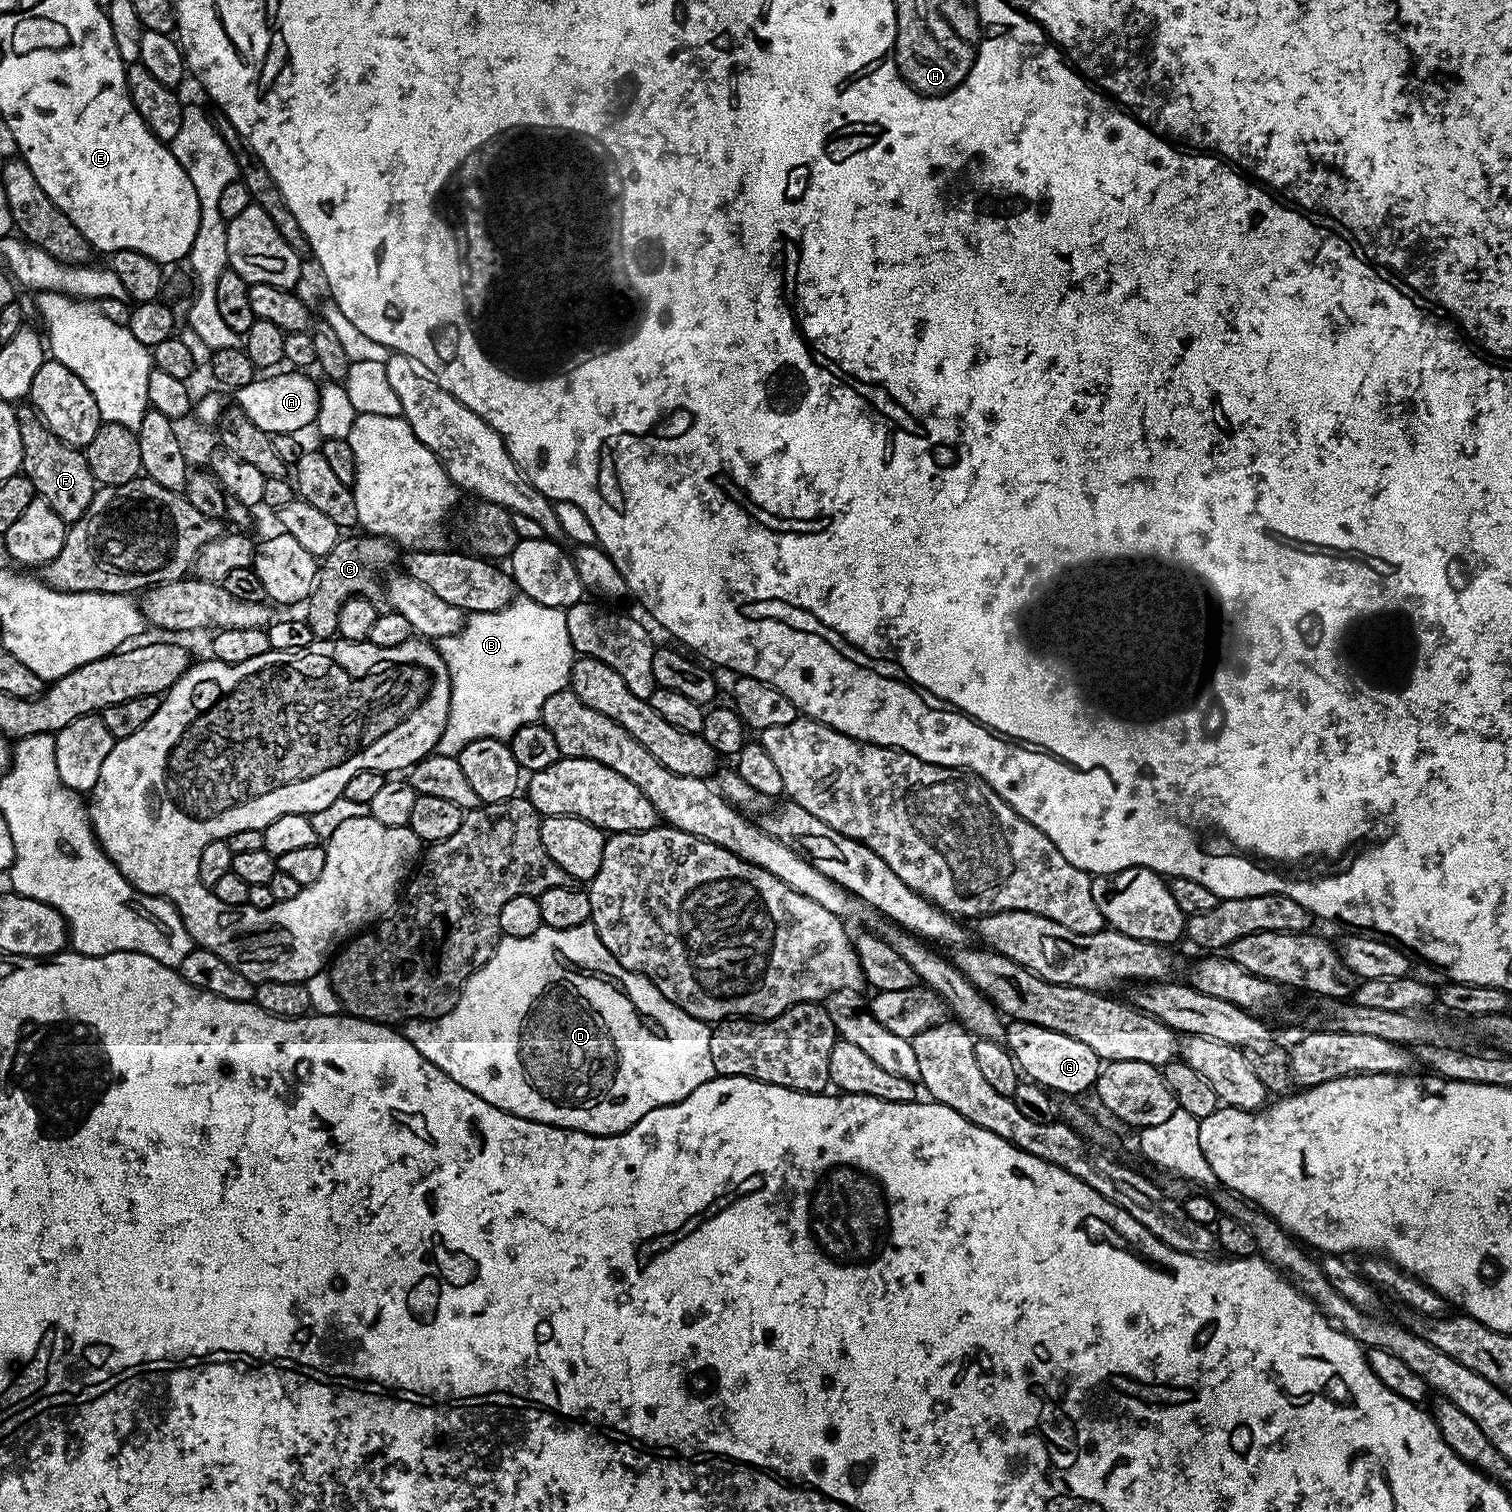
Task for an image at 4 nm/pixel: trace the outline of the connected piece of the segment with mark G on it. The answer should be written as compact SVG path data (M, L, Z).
M1012 1020L1004 1029L1003 1043L1006 1045L1008 1053L1016 1060L1016 1067L1031 1083L1047 1088L1049 1093L1065 1092L1068 1098L1076 1098L1079 1092L1084 1092L1095 1085L1097 1078L1102 1071L1102 1061L1090 1046L1085 1046L1083 1042L1078 1042L1078 1038L1069 1038L1066 1034L1058 1034L1058 1030L1046 1030L1046 1026L1034 1026L1030 1022Z

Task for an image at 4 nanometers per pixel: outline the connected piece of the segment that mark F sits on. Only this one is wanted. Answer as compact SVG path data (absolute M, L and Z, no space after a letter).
M24 406L16 408L16 417L22 434L20 467L23 475L30 478L37 497L46 501L50 510L54 510L54 514L58 514L58 518L62 518L65 525L72 524L78 518L82 518L82 514L86 514L86 506L90 506L98 487L95 478L92 477L87 455L81 449L72 448L58 439L36 415L35 408L22 407Z

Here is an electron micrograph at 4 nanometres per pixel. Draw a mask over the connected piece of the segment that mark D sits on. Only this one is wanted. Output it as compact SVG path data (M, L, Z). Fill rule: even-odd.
M591 923L574 926L570 930L554 930L539 928L530 938L510 938L504 936L496 945L494 954L464 983L454 1010L442 1014L436 1020L410 1020L403 1025L404 1037L426 1058L426 1062L434 1062L438 1070L450 1074L458 1086L466 1086L470 1094L478 1094L490 1106L498 1106L498 1110L506 1110L518 1118L533 1120L539 1124L549 1124L559 1128L573 1128L591 1136L616 1136L627 1128L632 1128L650 1110L658 1110L662 1106L677 1104L686 1099L698 1086L711 1080L716 1075L714 1062L710 1058L710 1034L712 1028L707 1023L682 1010L674 1002L670 1002L644 976L623 968L602 946L602 938L598 938Z

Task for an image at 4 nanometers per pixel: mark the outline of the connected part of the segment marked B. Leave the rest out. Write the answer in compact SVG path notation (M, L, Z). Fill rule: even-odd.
M523 594L517 595L502 610L497 612L473 612L465 619L463 626L454 634L444 636L438 641L440 658L448 671L448 721L446 726L440 730L440 741L434 745L435 751L441 756L459 757L460 751L470 742L478 742L478 738L494 738L508 742L516 731L521 730L527 724L537 723L542 717L542 706L546 706L546 698L550 694L558 694L569 687L572 678L572 661L574 659L574 649L570 642L570 630L566 630L566 611L563 608L554 606L542 606L542 602L534 602L530 597ZM532 612L532 624L540 628L540 644L532 648L532 652L527 648L528 644L528 615Z

